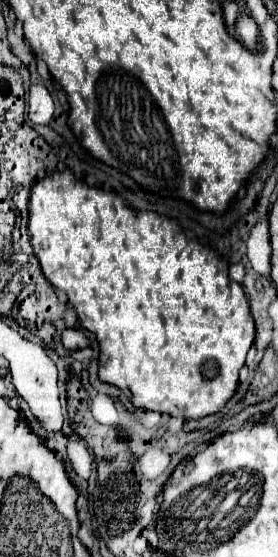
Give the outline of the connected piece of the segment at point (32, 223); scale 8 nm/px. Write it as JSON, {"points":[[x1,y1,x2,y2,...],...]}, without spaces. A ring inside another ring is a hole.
{"points":[[66,168,62,172,56,170,50,176,44,176,42,180,34,182,34,186,30,190,30,200,28,200,28,212,30,212,28,230,32,236,32,248,34,248,34,254,40,262,44,276,52,282,54,288,66,292,68,302,74,306,82,326,86,330,90,330,92,334,96,334,96,338,98,338,100,352,102,352,100,354,100,370,98,370,100,380,110,382,110,384,118,386,120,390,124,390,124,394,130,398,130,402,138,408,144,408,144,410,168,412,170,416,178,416,178,418,186,418,186,420,202,418,202,416,208,416,208,414,222,410,222,406,232,398,232,394,238,386,238,370,244,366,246,352,250,350,252,340,254,340,254,320,250,314,250,306,248,306,248,300,246,300,242,286,228,278,228,262,224,262,212,248,200,244,196,238,194,238,194,242,190,242,178,220,166,218,162,214,148,212,148,210,136,212,124,202,124,198,120,194,106,192,102,188,88,186,86,182,76,180,76,176,70,168],[210,360,216,362,220,372,216,378,206,380,202,374,202,366]]}

